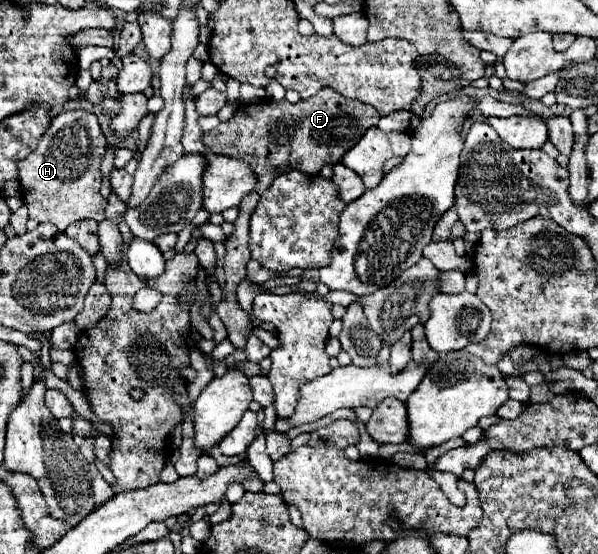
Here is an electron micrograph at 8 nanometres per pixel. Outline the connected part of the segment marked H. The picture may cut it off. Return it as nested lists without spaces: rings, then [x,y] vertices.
[[[83,109],[59,113],[41,137],[37,149],[17,165],[21,197],[29,207],[29,217],[39,223],[51,223],[57,229],[67,229],[81,219],[103,221],[107,199],[99,193],[99,165],[105,147],[107,139],[99,127],[97,115]]]

